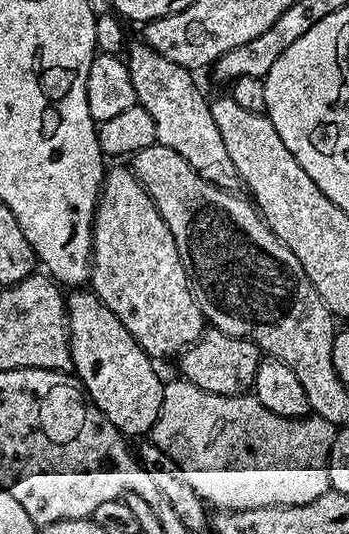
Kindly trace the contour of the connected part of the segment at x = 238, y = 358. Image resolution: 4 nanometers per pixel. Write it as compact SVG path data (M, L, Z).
M213 328L207 329L197 342L186 347L177 359L181 377L209 394L241 395L254 384L260 351L246 338L237 338Z

